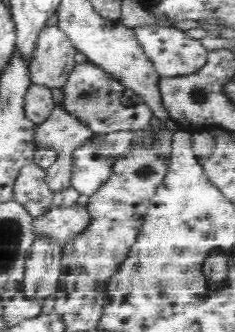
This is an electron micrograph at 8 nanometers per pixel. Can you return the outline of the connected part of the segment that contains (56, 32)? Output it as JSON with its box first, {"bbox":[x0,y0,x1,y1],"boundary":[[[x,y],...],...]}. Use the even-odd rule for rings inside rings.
{"bbox":[29,26,78,89],"boundary":[[[46,26],[37,42],[37,49],[33,59],[29,65],[30,80],[35,85],[42,85],[49,89],[61,88],[68,82],[68,77],[73,71],[73,68],[78,64],[73,60],[73,56],[78,51],[73,47],[73,44],[61,32],[58,26]]]}

